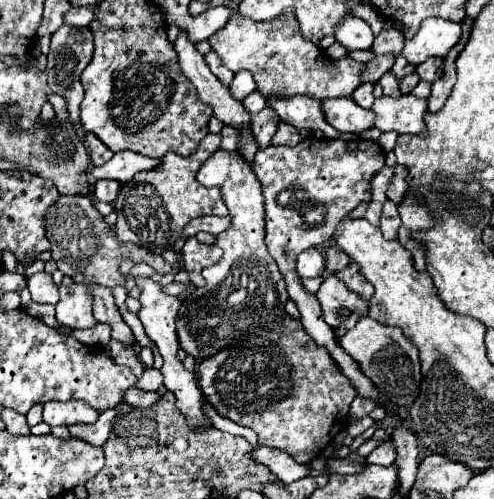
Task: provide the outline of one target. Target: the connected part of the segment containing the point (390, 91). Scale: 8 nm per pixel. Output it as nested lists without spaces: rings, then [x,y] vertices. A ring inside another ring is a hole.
[[[385,73],[381,79],[379,79],[379,85],[383,87],[383,95],[401,95],[399,93],[399,83],[395,81],[395,77],[391,77],[391,73]]]

